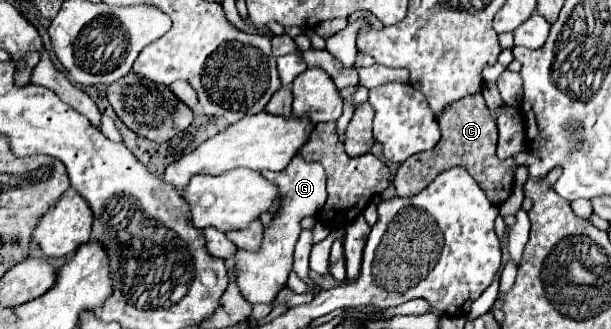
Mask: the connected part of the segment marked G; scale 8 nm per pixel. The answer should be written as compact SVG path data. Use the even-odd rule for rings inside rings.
M295 154L285 170L261 172L261 174L269 182L275 182L279 186L281 208L277 210L273 222L265 228L265 238L263 238L261 248L257 252L237 250L237 254L231 260L231 264L235 266L239 290L245 296L245 300L249 300L251 304L269 304L277 296L277 292L283 288L293 268L293 250L301 232L299 222L303 216L317 214L323 208L325 198L327 198L323 166L319 162L305 162L301 154Z

